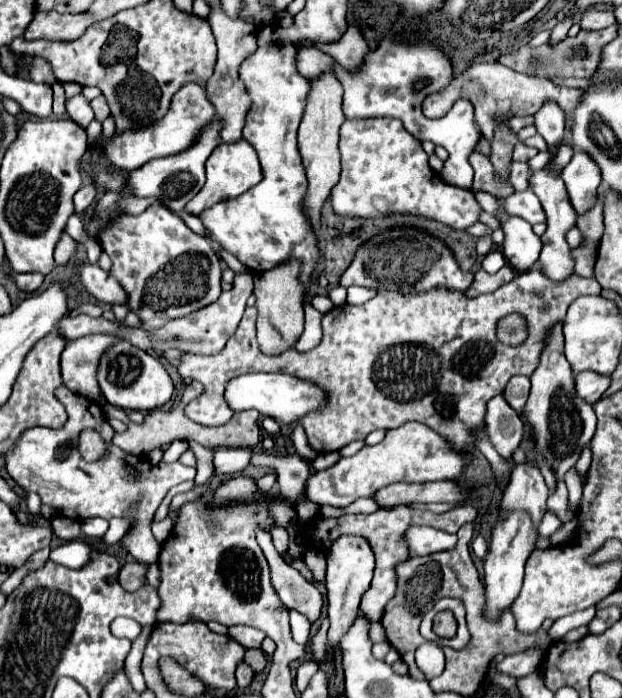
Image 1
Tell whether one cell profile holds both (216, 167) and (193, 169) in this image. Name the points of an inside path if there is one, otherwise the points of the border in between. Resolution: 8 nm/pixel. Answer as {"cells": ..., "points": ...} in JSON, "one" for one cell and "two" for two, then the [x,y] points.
{"cells":"two","points":[[199,217],[185,212],[184,207],[191,198],[197,195],[197,192],[205,184],[206,172],[204,167],[207,158],[217,148],[220,141]]}

